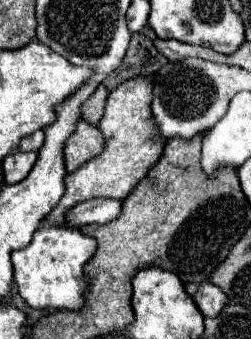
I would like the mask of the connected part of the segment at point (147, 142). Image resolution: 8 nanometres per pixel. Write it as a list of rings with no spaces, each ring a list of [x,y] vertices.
[[[132,78],[110,92],[104,116],[98,124],[98,128],[106,138],[104,152],[64,178],[66,192],[60,204],[46,218],[50,226],[62,226],[66,210],[84,200],[92,200],[98,196],[124,200],[136,188],[136,184],[148,174],[148,170],[156,164],[156,160],[164,150],[164,138],[158,136],[158,128],[150,110],[152,88],[154,78]]]

